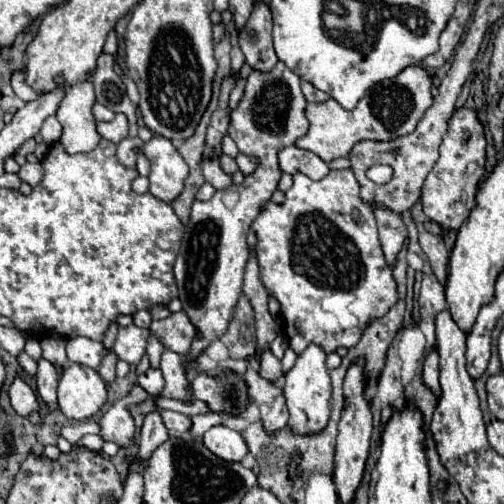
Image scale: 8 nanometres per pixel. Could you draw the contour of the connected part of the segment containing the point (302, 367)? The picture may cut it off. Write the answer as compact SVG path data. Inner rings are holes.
M310 344L298 356L294 368L284 378L284 396L290 412L288 426L300 434L320 432L320 428L324 428L330 418L330 394L332 394L332 386L330 386L330 374L326 368L326 352L320 346Z

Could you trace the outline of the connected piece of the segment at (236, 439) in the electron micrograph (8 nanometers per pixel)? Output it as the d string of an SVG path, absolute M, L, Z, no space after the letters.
M214 426L202 436L204 446L214 452L218 458L228 462L240 462L242 456L248 452L248 446L242 438L242 434L226 428L226 426Z

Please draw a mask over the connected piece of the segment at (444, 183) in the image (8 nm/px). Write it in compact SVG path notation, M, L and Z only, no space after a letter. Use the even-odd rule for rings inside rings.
M460 108L450 118L448 132L440 144L440 158L424 180L422 186L424 214L444 228L460 228L460 224L468 218L472 204L476 204L478 184L484 176L484 162L486 162L484 128L474 110Z

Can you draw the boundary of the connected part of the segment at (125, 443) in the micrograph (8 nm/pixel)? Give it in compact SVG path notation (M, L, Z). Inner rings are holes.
M134 386L128 396L120 398L118 402L114 402L104 412L104 416L98 420L102 440L116 442L122 448L132 446L134 444L134 430L136 430L136 426L132 422L132 414L128 412L128 406L130 404L138 404L144 398L148 398L148 394L140 386Z

